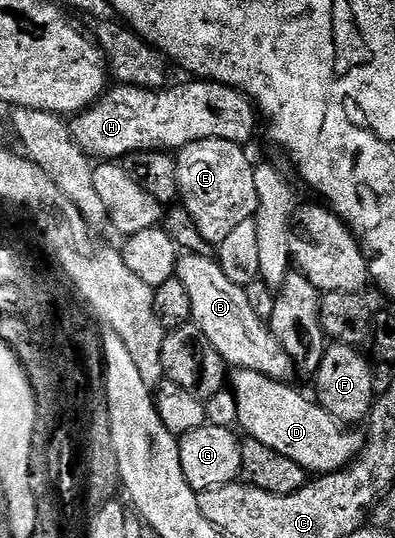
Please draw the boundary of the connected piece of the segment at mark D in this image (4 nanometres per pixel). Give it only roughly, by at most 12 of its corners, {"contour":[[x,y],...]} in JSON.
{"contour":[[237,369],[237,421],[313,475],[362,434],[289,383]]}

